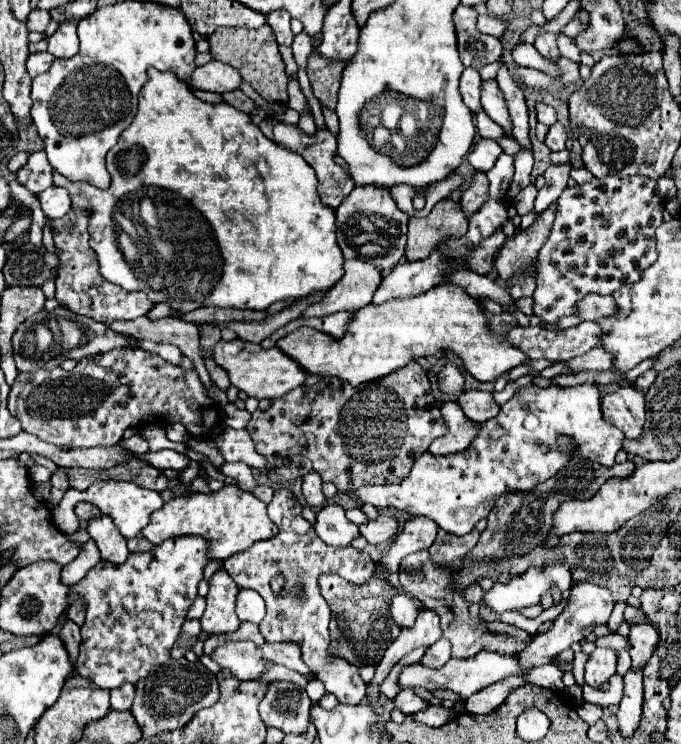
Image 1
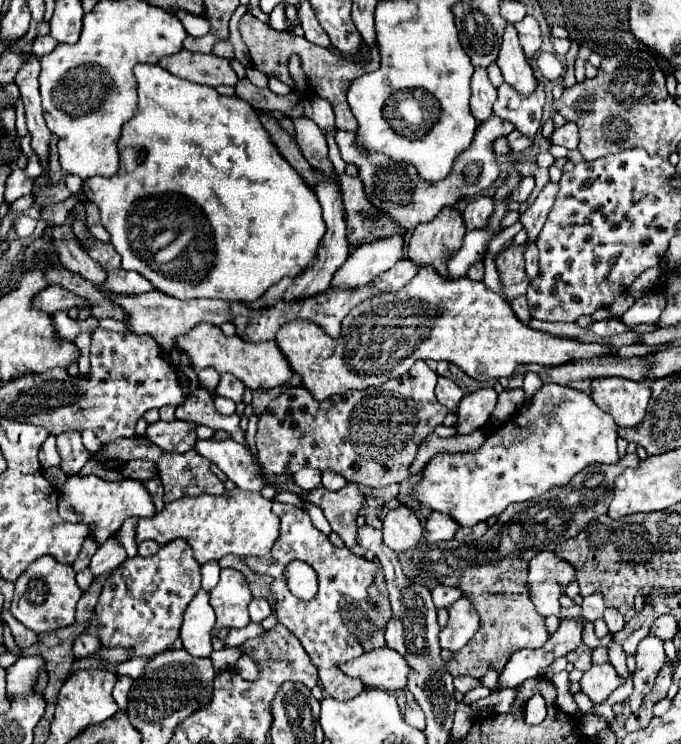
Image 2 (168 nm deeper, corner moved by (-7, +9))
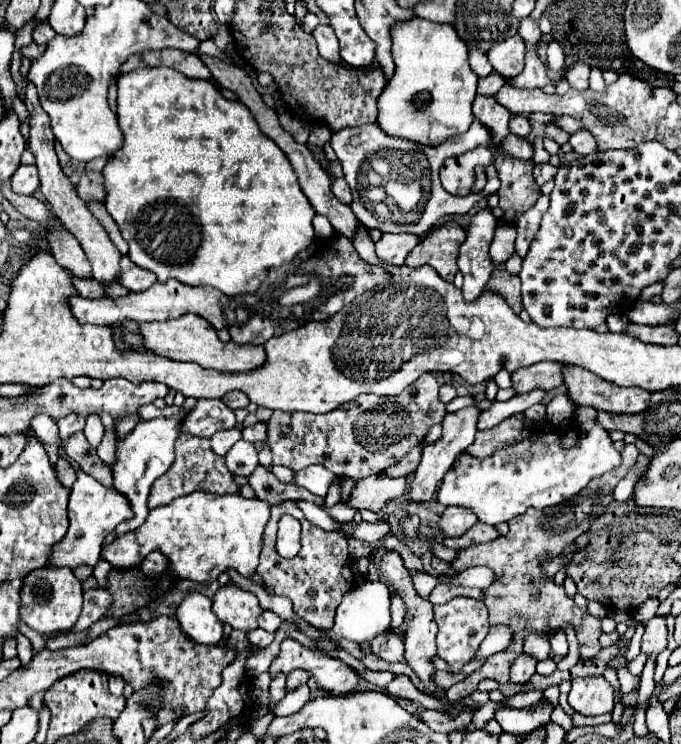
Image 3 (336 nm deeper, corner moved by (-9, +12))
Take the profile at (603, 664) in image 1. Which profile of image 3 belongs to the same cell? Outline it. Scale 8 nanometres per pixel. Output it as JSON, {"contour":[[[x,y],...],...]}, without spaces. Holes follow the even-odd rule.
{"contour":[[[603,676],[573,678],[567,700],[569,700],[569,706],[581,716],[605,714],[605,712],[611,712],[615,706],[613,688]]]}

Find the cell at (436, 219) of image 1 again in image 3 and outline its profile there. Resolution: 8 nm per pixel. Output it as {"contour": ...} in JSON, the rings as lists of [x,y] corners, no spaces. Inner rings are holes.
{"contour":[[[457,224],[439,226],[439,228],[431,230],[425,238],[421,238],[417,248],[413,248],[413,252],[407,256],[405,264],[411,268],[419,268],[419,266],[427,264],[427,266],[435,268],[443,280],[453,282],[453,278],[459,270],[457,268],[459,246],[463,244],[465,236],[467,236],[465,230]]]}

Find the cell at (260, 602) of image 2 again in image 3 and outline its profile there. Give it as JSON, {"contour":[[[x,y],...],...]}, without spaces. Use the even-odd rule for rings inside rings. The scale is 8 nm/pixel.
{"contour":[[[265,610],[263,616],[259,616],[259,628],[267,630],[267,632],[275,634],[279,630],[279,626],[281,626],[281,618],[277,614],[273,614],[273,612]]]}

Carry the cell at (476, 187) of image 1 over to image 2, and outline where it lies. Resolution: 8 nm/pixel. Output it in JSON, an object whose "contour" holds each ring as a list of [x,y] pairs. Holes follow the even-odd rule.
{"contour":[[[479,197],[469,201],[469,205],[463,211],[463,219],[465,219],[465,227],[477,229],[481,227],[481,223],[485,223],[485,219],[489,219],[489,215],[493,213],[493,199],[491,197]]]}

